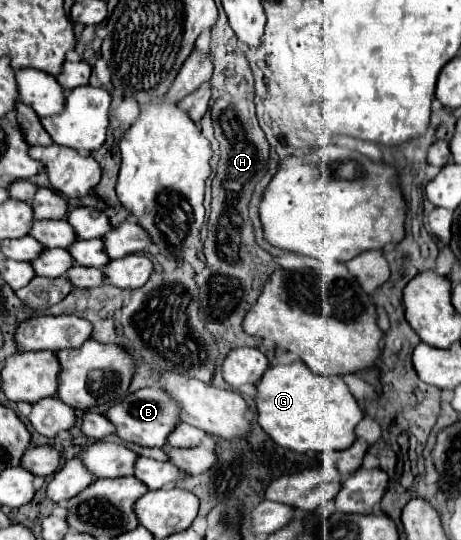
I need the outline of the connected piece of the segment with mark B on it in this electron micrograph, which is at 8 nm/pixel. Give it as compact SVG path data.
M157 387L139 389L127 395L125 399L109 407L105 417L111 419L111 423L115 425L115 433L125 443L135 443L141 447L161 447L167 441L167 435L173 431L175 423L179 423L175 403L171 403L171 399L167 399L167 395L163 395L163 391L159 391Z

